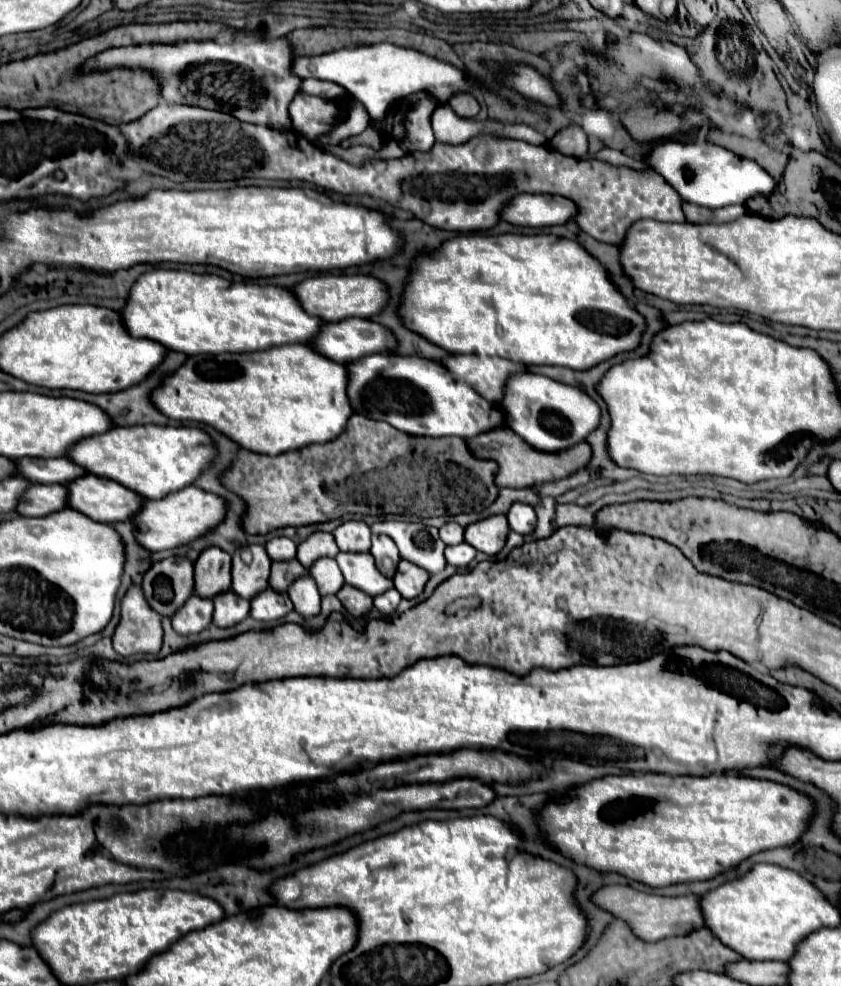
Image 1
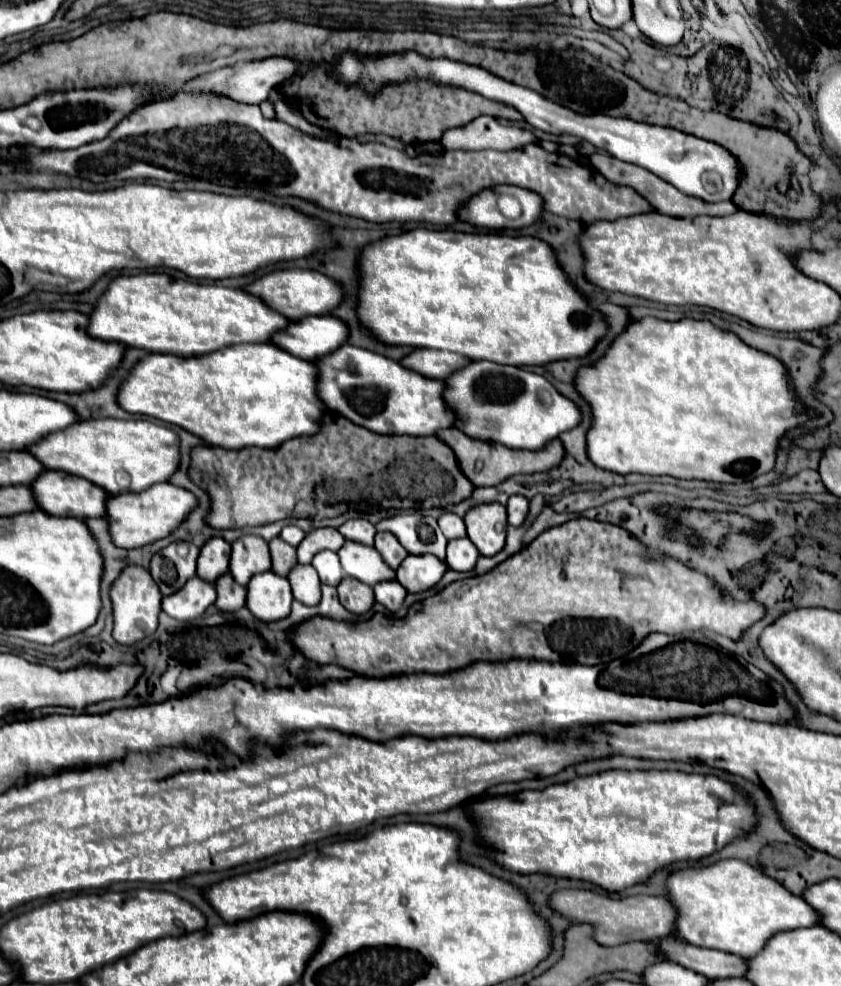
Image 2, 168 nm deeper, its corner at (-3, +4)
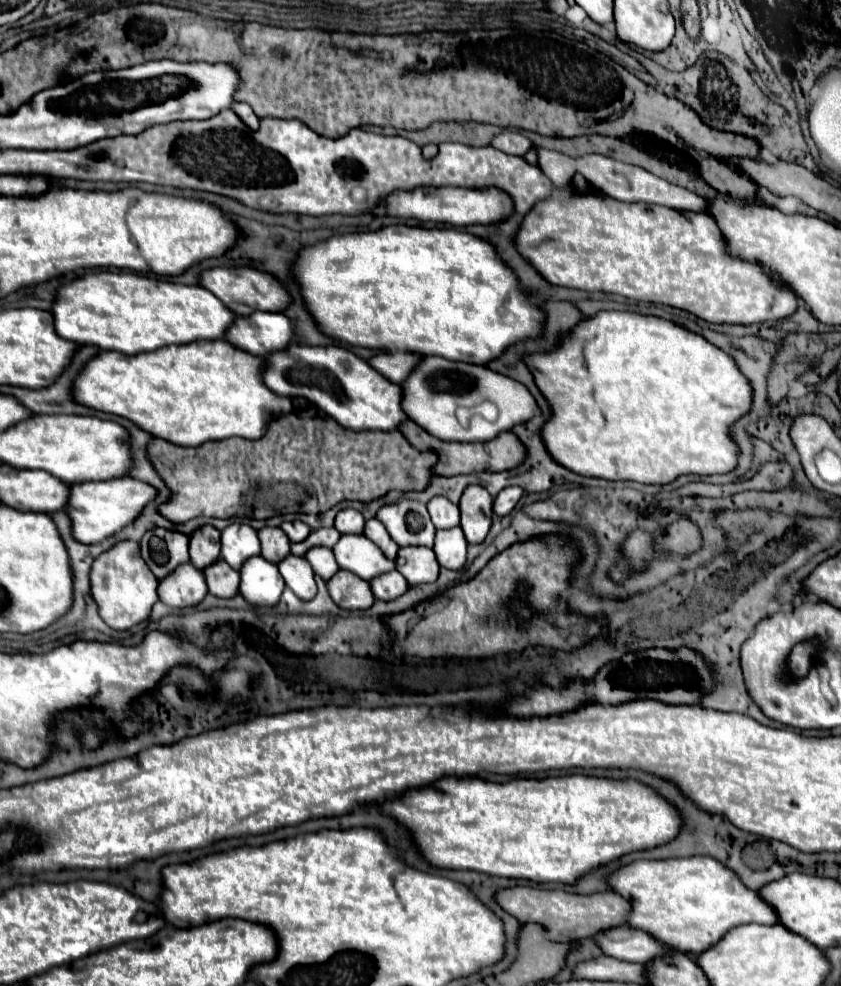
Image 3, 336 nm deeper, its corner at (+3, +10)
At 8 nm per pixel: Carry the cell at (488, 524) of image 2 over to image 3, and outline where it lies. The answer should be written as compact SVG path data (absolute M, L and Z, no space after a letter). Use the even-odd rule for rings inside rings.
M469 485L459 501L461 529L469 543L481 543L493 521L493 497L481 485Z

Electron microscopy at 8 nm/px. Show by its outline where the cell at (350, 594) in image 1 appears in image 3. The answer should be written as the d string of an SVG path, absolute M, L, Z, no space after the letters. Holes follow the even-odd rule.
M341 569L327 581L327 587L341 609L369 609L375 601L369 581L353 575L351 571Z

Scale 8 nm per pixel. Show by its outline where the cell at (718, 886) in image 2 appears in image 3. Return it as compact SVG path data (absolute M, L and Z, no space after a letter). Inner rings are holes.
M687 857L665 861L633 861L607 877L611 891L631 903L627 925L641 929L679 953L699 955L719 941L729 929L745 923L773 925L777 917L757 891L745 889L729 869L711 857Z

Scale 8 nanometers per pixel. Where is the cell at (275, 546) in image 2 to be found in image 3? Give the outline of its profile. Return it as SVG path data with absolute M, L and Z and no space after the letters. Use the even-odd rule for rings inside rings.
M279 527L259 529L259 541L261 541L261 555L271 563L279 563L289 555L291 541Z

